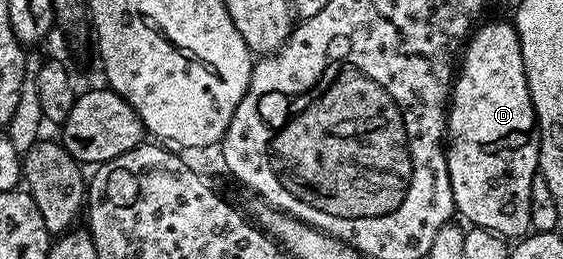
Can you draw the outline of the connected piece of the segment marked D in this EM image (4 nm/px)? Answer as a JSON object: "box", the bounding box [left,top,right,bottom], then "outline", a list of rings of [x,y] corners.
{"box":[445,20,539,238],"outline":[[[495,20],[492,24],[482,24],[472,31],[466,41],[453,80],[445,133],[449,182],[455,211],[468,220],[468,225],[496,232],[504,238],[522,238],[532,231],[529,190],[539,172],[537,121],[529,82],[525,78],[525,62],[521,58],[523,41],[519,39],[514,23]]]}

